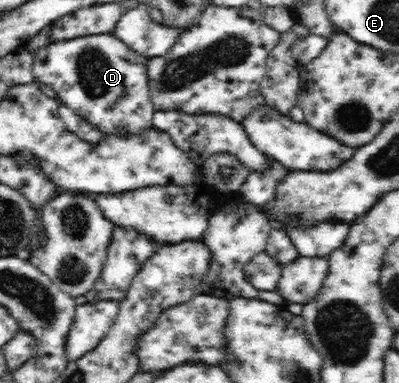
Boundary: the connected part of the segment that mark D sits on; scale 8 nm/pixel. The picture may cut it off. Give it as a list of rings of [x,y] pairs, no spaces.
[[[114,32],[89,34],[52,42],[34,53],[32,76],[102,133],[131,135],[152,128],[156,111],[149,90],[148,60],[129,49]]]

